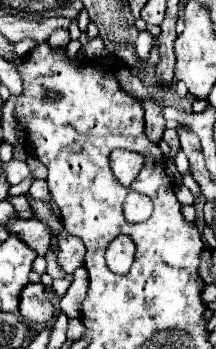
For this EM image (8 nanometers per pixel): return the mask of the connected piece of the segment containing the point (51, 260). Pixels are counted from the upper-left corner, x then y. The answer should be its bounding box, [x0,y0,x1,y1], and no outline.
[45,235,73,281]

